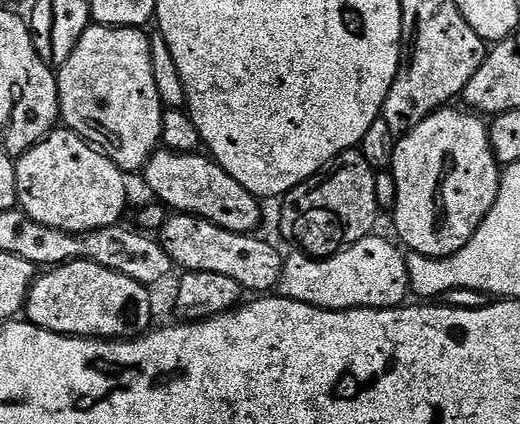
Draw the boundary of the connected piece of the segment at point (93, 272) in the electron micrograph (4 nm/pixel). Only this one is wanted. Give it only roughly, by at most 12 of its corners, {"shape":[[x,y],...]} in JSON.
{"shape":[[94,262],[38,273],[24,317],[70,338],[132,340],[150,287]]}

